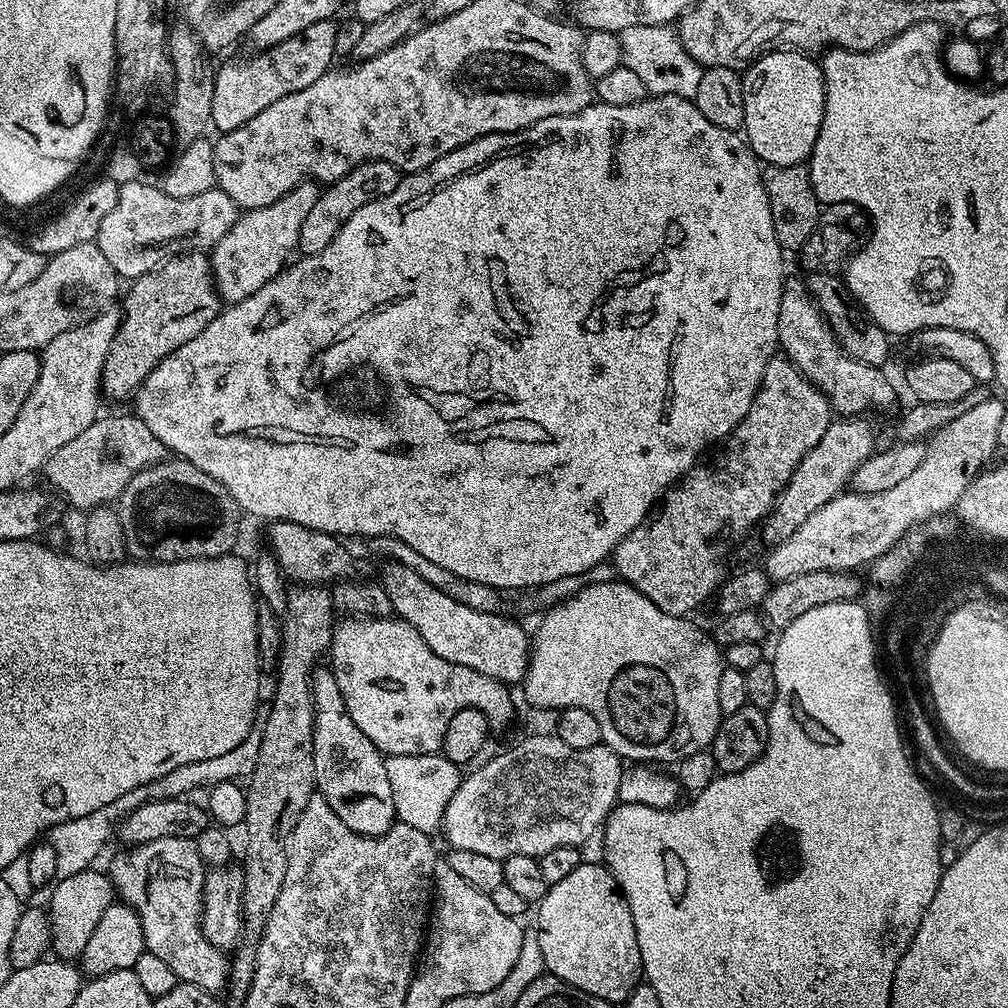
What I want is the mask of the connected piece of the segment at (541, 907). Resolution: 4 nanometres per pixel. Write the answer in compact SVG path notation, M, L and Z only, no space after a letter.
M581 862L562 882L551 885L548 893L535 905L534 927L538 934L538 947L542 949L542 962L547 975L556 976L572 988L602 998L614 1006L623 1005L630 994L642 982L642 958L638 950L638 934L634 930L634 918L624 893L616 885L612 872L603 863Z

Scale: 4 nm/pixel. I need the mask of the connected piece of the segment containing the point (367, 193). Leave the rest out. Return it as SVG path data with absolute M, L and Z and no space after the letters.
M367 160L364 164L354 166L342 178L327 185L321 191L318 202L314 202L310 215L302 222L302 231L298 233L296 243L299 255L309 256L326 250L326 246L330 246L330 242L334 242L334 234L338 234L338 230L342 230L342 226L348 221L350 214L354 214L354 210L362 210L362 206L374 202L379 196L390 194L401 179L400 169L394 167L390 162Z

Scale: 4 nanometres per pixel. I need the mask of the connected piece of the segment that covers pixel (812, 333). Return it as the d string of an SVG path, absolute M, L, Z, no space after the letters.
M785 279L784 290L780 293L778 306L779 351L791 360L812 385L824 393L832 403L833 413L844 418L872 414L868 412L888 412L896 404L896 388L888 381L883 367L875 368L866 362L858 362L841 349L838 338L828 325L828 319L820 311L819 304L808 293L808 285L803 279Z

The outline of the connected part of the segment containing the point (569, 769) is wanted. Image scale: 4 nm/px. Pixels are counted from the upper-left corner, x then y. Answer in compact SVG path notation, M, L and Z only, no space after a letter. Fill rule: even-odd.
M548 734L548 736L528 736L521 744L514 745L509 752L500 752L493 760L486 761L481 768L475 768L471 769L473 772L469 776L467 773L461 779L458 790L454 792L453 798L446 806L442 835L444 834L445 838L448 839L447 847L449 849L474 850L477 854L486 854L490 858L505 860L514 854L526 854L538 858L550 850L558 850L558 846L584 846L584 843L595 832L597 835L603 829L605 820L608 819L608 815L616 807L620 799L620 779L624 776L625 765L617 752L603 742L598 746L590 746L590 750L573 750L571 746L566 746L566 742L559 740L555 734Z

